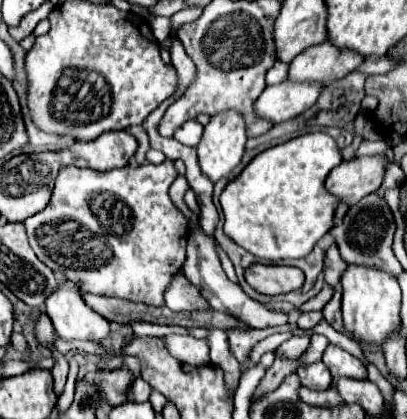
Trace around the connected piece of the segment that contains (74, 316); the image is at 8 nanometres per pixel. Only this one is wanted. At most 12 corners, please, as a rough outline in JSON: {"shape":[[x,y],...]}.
{"shape":[[63,280],[45,300],[55,334],[101,342],[109,322]]}

